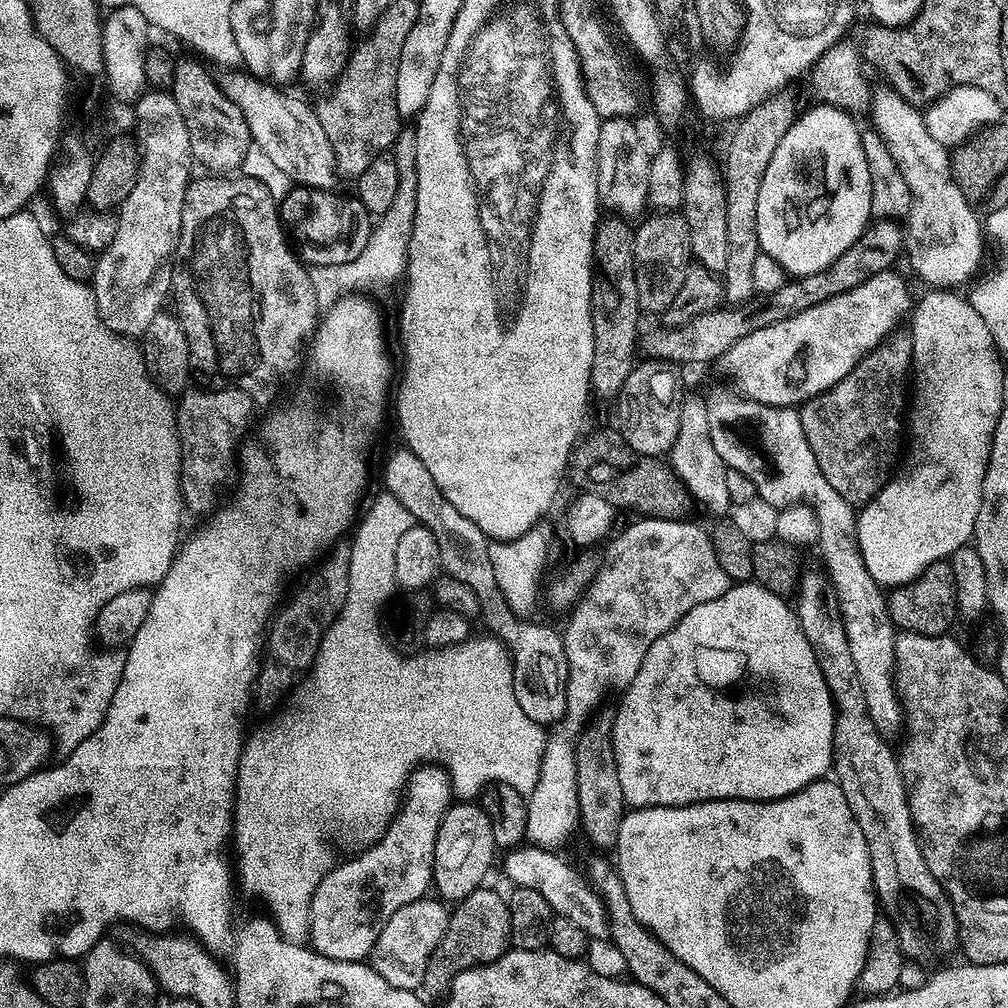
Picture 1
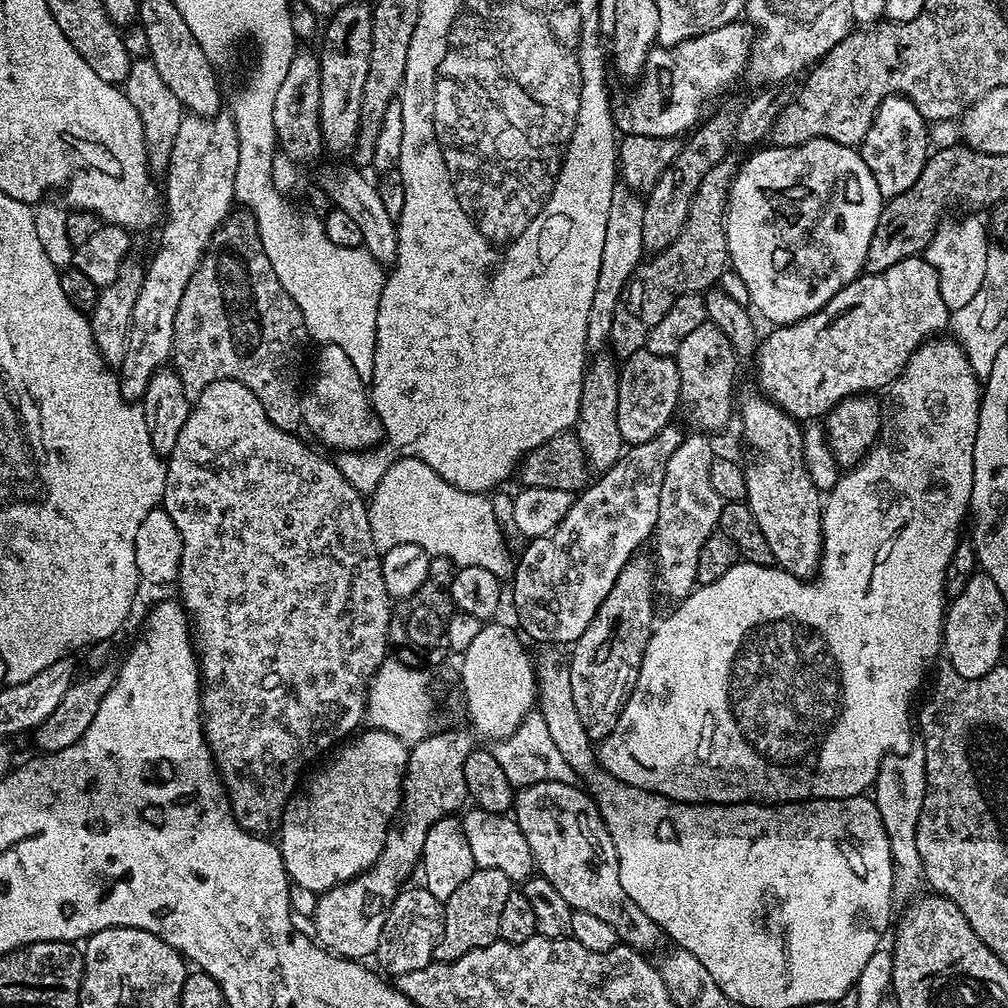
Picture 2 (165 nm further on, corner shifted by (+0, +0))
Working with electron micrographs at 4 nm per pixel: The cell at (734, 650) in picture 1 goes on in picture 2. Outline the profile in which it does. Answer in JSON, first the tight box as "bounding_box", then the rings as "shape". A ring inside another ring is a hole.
{"bounding_box":[598,338,982,804],"shape":[[[944,338],[925,340],[906,362],[904,371],[890,385],[892,413],[889,416],[887,413],[883,421],[879,440],[827,493],[822,504],[824,553],[818,578],[807,580],[791,576],[779,566],[741,562],[726,570],[718,582],[693,588],[661,624],[659,621],[653,627],[636,685],[618,718],[618,726],[598,744],[600,765],[616,780],[656,792],[668,800],[679,800],[681,804],[794,804],[797,800],[837,800],[865,795],[875,785],[881,760],[893,750],[909,747],[908,707],[912,704],[912,692],[919,690],[924,671],[942,652],[946,611],[944,575],[961,539],[964,515],[967,517],[970,512],[974,442],[982,399],[981,381],[974,374],[964,347],[955,339],[940,339]]]}

